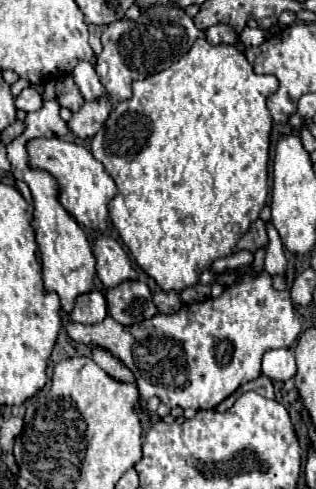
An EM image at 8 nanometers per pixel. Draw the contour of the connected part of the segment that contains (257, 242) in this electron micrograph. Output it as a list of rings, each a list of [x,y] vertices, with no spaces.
[[[257,220],[257,222],[251,224],[249,232],[239,240],[237,248],[239,248],[239,250],[251,250],[251,252],[255,252],[257,248],[267,246],[267,242],[269,242],[269,240],[267,240],[267,228],[265,228],[263,220]]]

